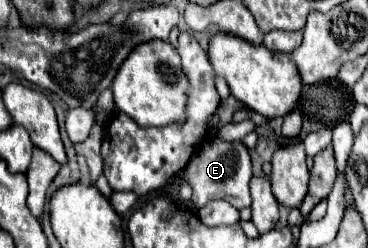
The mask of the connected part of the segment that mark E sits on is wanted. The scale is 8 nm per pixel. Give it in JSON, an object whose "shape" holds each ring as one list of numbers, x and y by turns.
{"shape":[[210,140,196,152,188,168,174,178,174,184,190,184,194,194,192,194,192,204,196,210,204,208,210,200,214,198,224,198,230,202,234,208,242,210,252,204,250,200,250,180,252,180,252,160,250,152,242,142,224,142,224,140]]}

